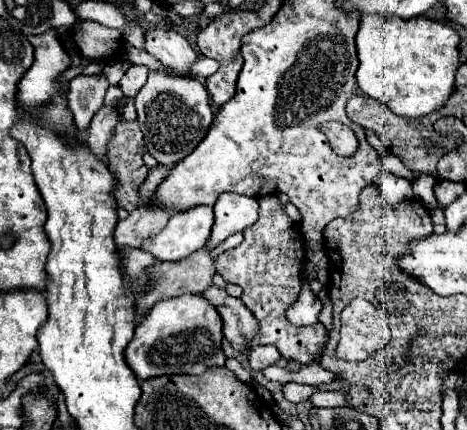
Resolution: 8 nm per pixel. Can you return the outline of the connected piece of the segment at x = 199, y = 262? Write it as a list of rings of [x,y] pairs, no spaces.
[[[202,248],[196,250],[192,256],[180,260],[180,262],[158,262],[148,268],[148,276],[150,276],[150,288],[146,292],[142,292],[138,296],[138,314],[146,316],[154,304],[158,304],[158,300],[168,300],[168,298],[176,298],[182,296],[186,292],[204,292],[210,284],[212,284],[212,276],[216,274],[214,268],[214,258],[210,254],[210,250]]]

